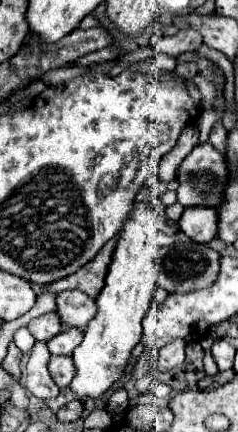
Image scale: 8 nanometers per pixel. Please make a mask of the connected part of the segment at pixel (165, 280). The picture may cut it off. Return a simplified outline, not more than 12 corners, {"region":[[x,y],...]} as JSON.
{"region":[[176,241],[158,251],[158,285],[168,293],[210,287],[220,253]]}

